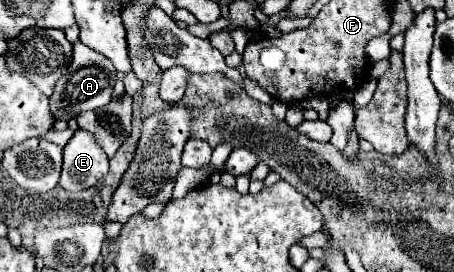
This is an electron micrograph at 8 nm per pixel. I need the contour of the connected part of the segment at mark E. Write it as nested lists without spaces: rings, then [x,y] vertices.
[[[75,130],[73,138],[63,148],[61,186],[77,192],[95,186],[109,170],[109,158],[97,144],[95,136],[85,130]]]

